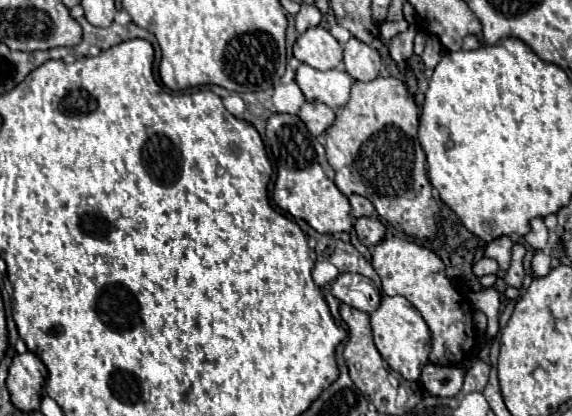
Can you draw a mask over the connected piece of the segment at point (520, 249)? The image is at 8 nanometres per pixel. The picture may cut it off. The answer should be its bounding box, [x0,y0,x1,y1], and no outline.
[504,245,526,287]

